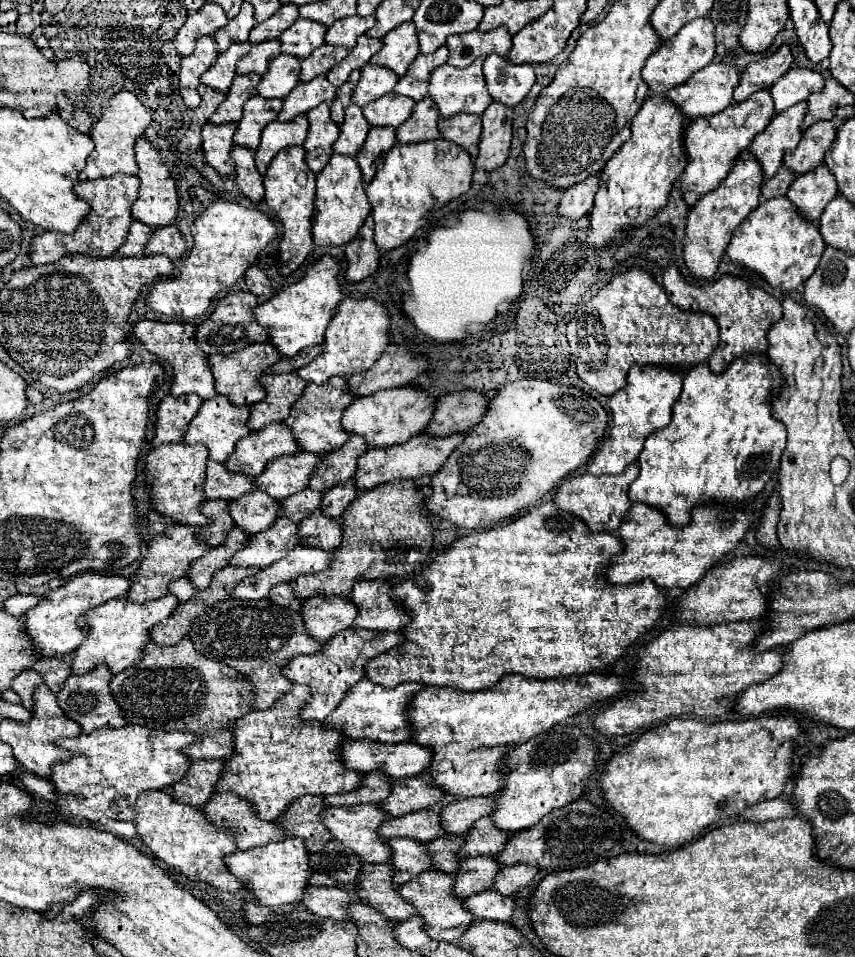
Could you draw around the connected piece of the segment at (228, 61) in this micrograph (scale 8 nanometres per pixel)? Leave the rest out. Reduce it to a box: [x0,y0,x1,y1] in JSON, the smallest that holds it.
[201,44,251,92]

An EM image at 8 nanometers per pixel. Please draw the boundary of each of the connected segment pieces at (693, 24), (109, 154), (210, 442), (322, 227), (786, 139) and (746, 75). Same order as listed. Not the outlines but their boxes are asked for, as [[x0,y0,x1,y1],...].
[[643,18,715,96],[79,92,151,180],[183,396,251,462],[313,154,371,246],[749,102,807,180],[735,44,793,102]]

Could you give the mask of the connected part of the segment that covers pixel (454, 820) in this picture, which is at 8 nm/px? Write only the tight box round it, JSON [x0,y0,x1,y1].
[439,798,495,836]

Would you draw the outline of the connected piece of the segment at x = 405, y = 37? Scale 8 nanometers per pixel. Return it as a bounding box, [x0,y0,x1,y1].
[369,22,419,76]

